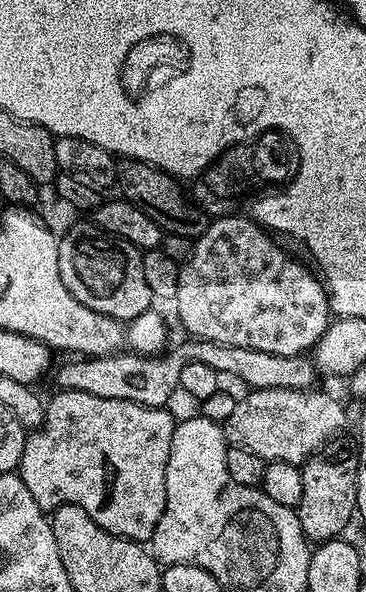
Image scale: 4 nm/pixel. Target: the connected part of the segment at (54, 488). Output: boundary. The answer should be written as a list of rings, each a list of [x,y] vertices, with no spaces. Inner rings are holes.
[[[61,390],[56,394],[58,396],[48,397],[45,421],[40,428],[30,431],[25,437],[19,475],[27,490],[31,490],[31,498],[35,498],[35,502],[39,502],[39,506],[46,510],[64,504],[79,506],[79,510],[87,510],[91,522],[115,538],[152,541],[153,531],[163,514],[167,498],[167,462],[175,427],[170,409],[144,408],[135,402],[95,398],[95,394],[82,392]]]

